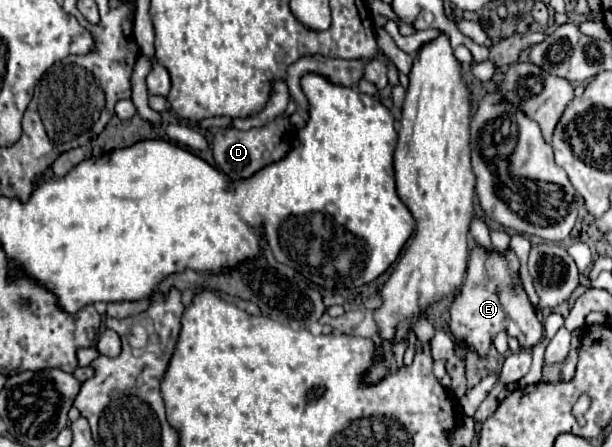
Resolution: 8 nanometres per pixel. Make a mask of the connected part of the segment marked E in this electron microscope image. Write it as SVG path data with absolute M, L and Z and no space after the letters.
M480 248L472 250L468 262L468 274L462 286L460 296L454 300L450 308L450 332L458 336L458 340L472 346L480 356L486 356L490 348L490 340L500 332L506 330L510 336L518 338L524 350L532 350L544 338L544 326L538 320L518 274L518 258L512 250L506 254L484 252Z

